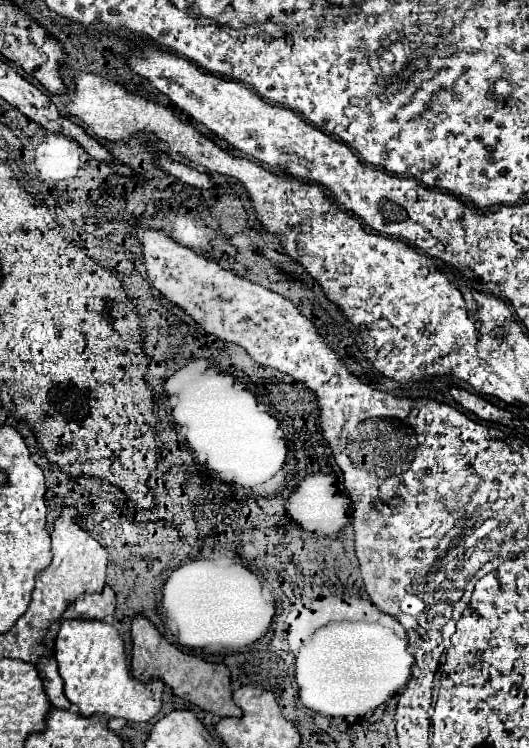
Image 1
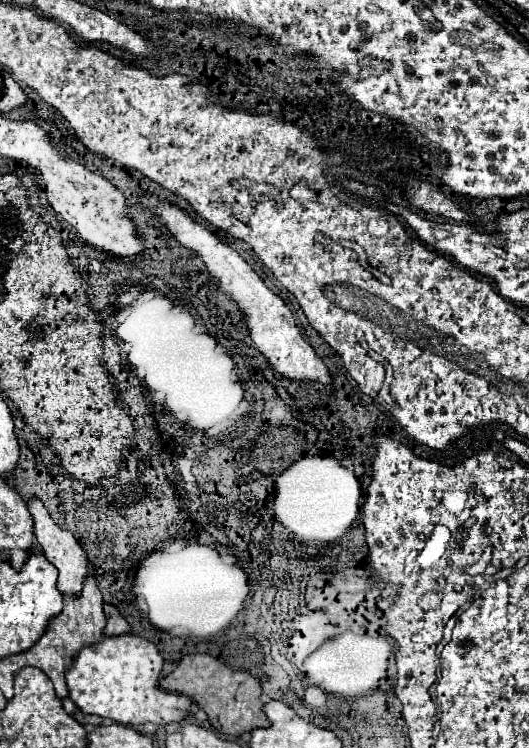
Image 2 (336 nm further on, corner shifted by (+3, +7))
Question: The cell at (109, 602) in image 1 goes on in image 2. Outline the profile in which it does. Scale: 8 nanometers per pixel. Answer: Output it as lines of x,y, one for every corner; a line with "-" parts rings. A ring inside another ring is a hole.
105,605
105,617
107,617
107,627
105,627
107,637
117,637
117,635
131,633
129,623
119,615
119,611
113,605

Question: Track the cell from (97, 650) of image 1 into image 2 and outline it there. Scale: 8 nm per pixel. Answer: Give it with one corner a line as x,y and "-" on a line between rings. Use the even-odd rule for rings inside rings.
131,633
105,637
99,645
81,649
79,657
75,657
75,663
67,671
69,697
83,713
123,725
181,723
191,709
191,701
185,695
167,693
159,687
163,665
163,655
143,637

